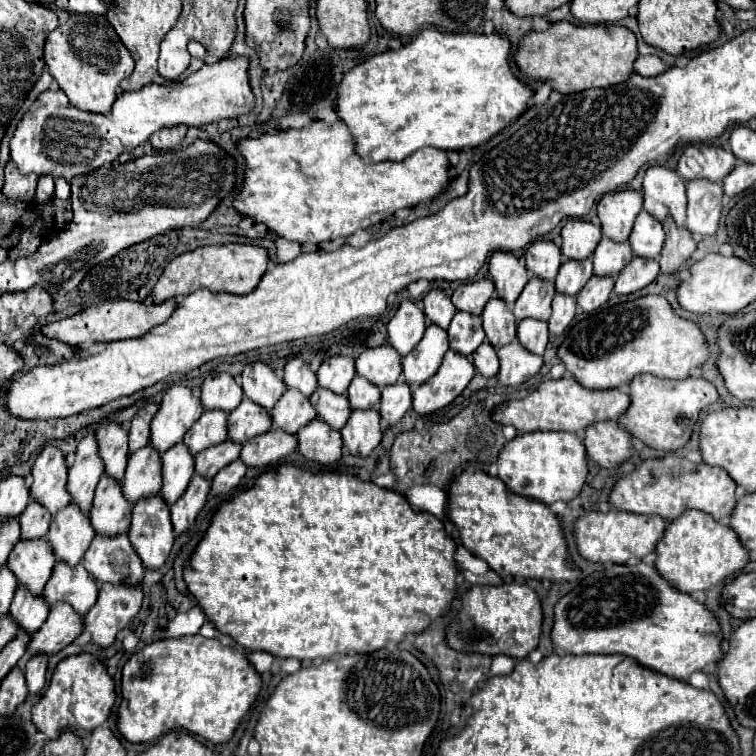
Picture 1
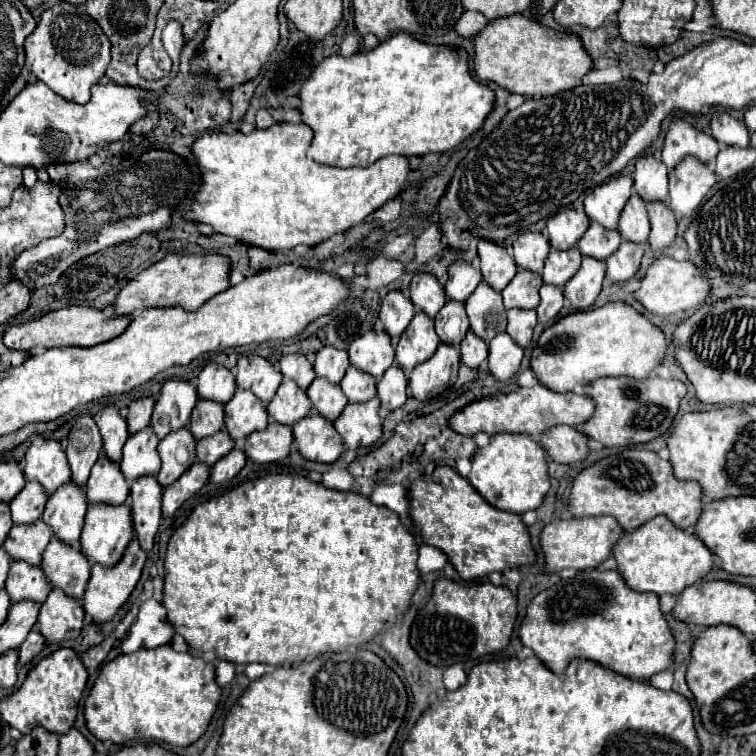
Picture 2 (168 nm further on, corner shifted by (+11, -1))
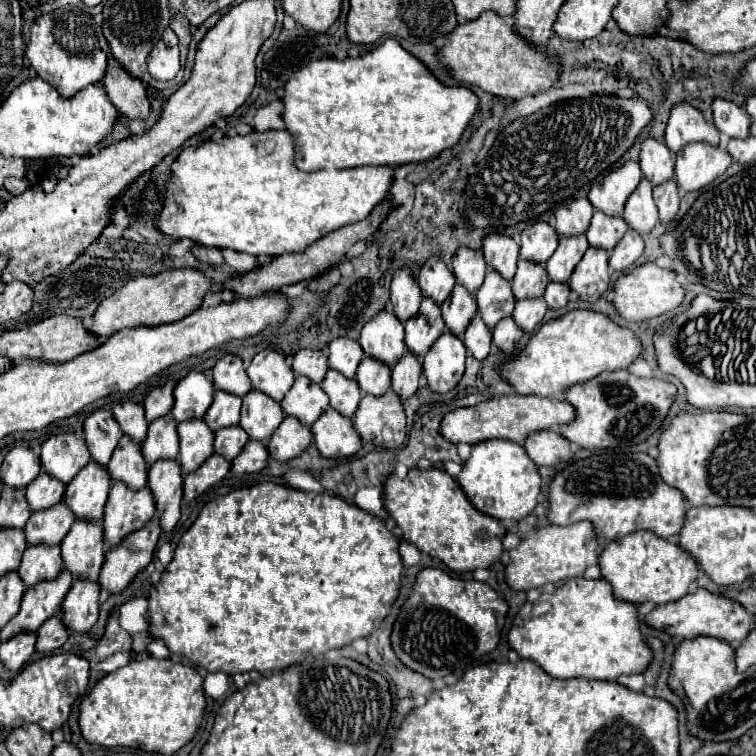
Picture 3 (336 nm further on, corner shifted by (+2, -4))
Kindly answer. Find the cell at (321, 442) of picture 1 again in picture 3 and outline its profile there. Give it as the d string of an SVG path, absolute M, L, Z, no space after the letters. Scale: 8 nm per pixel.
M329 407L311 427L315 445L323 457L351 457L361 449L361 437L353 427L349 417L341 417L333 407Z

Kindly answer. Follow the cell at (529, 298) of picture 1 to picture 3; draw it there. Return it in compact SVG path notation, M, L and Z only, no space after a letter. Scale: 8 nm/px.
M519 261L517 273L511 281L513 295L517 299L543 297L543 291L549 283L549 275L543 265L533 265L533 261Z

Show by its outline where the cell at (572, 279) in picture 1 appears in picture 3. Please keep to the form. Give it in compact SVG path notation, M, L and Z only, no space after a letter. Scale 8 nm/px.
M585 235L577 237L559 237L559 245L553 253L553 257L547 261L547 273L553 281L567 283L573 269L585 255L589 243L585 241Z

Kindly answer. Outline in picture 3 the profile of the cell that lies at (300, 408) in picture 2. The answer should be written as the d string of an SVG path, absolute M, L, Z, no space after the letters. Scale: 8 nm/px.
M297 377L289 393L283 397L281 407L285 415L297 417L303 425L313 425L319 415L329 407L329 397L321 385L309 381L307 377Z

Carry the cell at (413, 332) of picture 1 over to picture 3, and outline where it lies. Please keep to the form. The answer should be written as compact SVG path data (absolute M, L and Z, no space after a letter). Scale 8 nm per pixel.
M401 267L393 273L391 279L391 303L393 313L399 321L407 321L409 317L417 315L421 305L421 289L407 267Z

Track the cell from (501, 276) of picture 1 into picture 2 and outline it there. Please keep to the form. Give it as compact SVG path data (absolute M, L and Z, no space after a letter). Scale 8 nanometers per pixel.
M478 242L478 256L480 256L480 270L484 282L488 282L496 292L502 292L504 286L514 278L516 264L506 248L498 246L496 242Z

